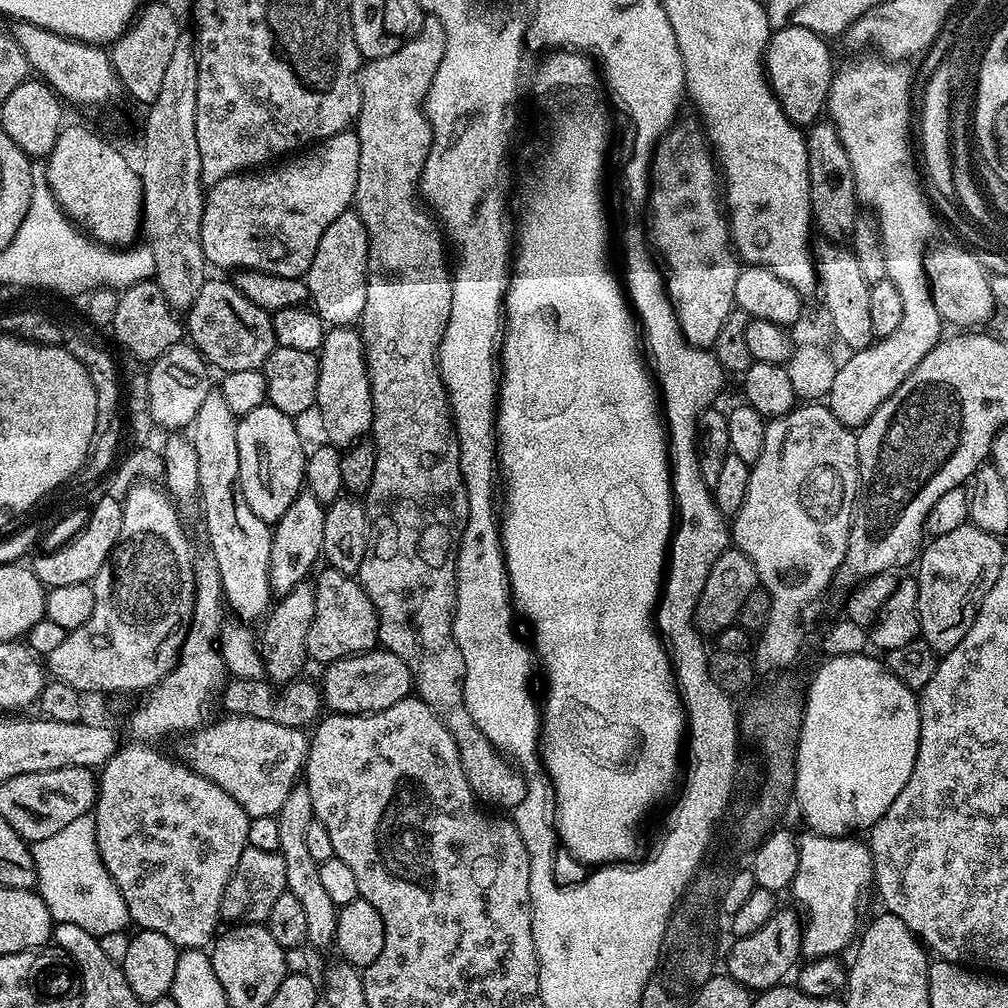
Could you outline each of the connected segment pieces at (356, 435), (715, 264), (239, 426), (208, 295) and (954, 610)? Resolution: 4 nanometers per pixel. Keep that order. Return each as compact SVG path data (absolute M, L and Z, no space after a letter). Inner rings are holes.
M332 326L324 333L318 355L320 366L315 411L320 412L320 420L324 423L323 439L339 450L347 450L372 431L372 387L364 357L364 340L355 327Z
M695 119L683 120L665 132L664 137L656 143L656 151L652 153L646 228L650 233L650 243L662 261L666 273L666 291L672 299L672 308L676 311L682 334L695 348L711 349L722 330L722 324L726 318L730 318L736 307L736 287L740 281L742 264L730 247L728 217L722 203L722 180L718 175L718 164L710 141Z
M265 402L258 410L239 417L235 421L234 431L238 442L238 481L239 495L270 526L290 510L290 502L305 487L304 477L306 448L300 441L297 421L282 414L273 404Z
M205 279L198 298L186 312L186 336L209 365L220 368L221 373L263 369L266 358L278 346L271 315L266 309L254 306L231 279Z
M965 522L958 526L958 530L931 537L923 545L918 557L920 569L914 573L918 586L916 609L920 619L920 636L937 654L954 650L954 646L966 638L966 630L970 630L984 595L990 586L994 586L994 578L998 578L998 570L1002 570L1006 562L1002 541L999 535Z

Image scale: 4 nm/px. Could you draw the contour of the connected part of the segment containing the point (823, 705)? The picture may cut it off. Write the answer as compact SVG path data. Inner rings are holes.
M869 654L853 656L828 656L816 672L816 677L812 680L808 692L806 688L806 699L803 701L804 720L800 723L800 739L796 745L796 759L794 767L796 778L794 781L794 804L800 807L800 812L804 815L804 820L808 823L807 827L811 831L817 832L819 836L852 836L853 834L863 833L865 830L871 830L890 810L894 798L902 794L902 786L910 782L910 774L914 770L914 758L918 758L918 742L920 741L920 702L917 693L906 682L902 682L886 667L883 659L876 660Z

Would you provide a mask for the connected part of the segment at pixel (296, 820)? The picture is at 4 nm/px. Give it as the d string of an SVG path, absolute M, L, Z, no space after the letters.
M300 782L290 790L286 802L282 802L279 812L275 815L278 822L278 842L280 843L280 857L282 862L286 862L286 891L294 894L298 902L303 906L306 913L306 934L308 944L311 947L324 948L333 943L336 938L337 925L336 914L338 906L330 902L330 897L318 875L319 864L314 862L308 849L307 835L309 833L310 822L316 819L314 806L310 802L310 790L307 784Z

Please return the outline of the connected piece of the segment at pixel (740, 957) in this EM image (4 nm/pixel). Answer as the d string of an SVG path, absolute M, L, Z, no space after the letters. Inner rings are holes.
M778 910L754 934L746 934L731 942L732 949L728 952L727 975L733 976L738 983L749 990L763 990L777 987L780 980L792 967L797 967L796 959L801 959L800 937L802 935L802 920L795 911Z

